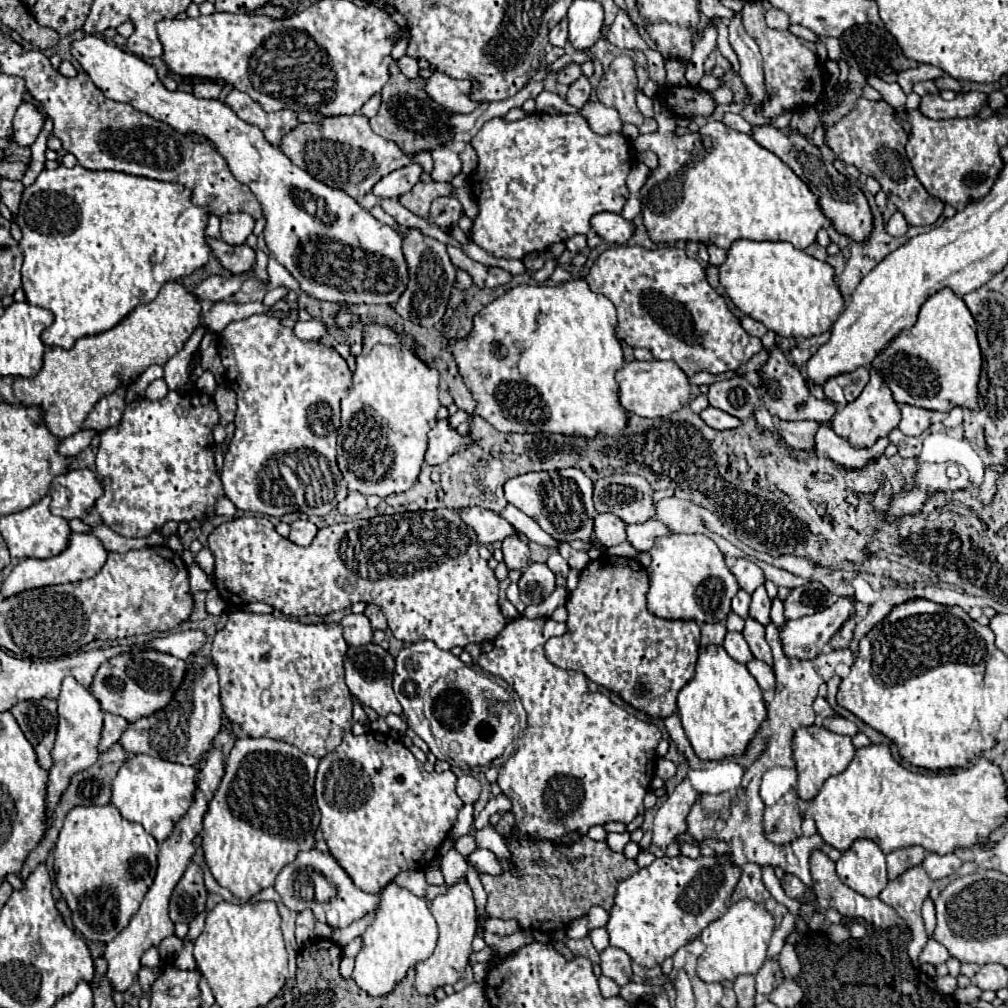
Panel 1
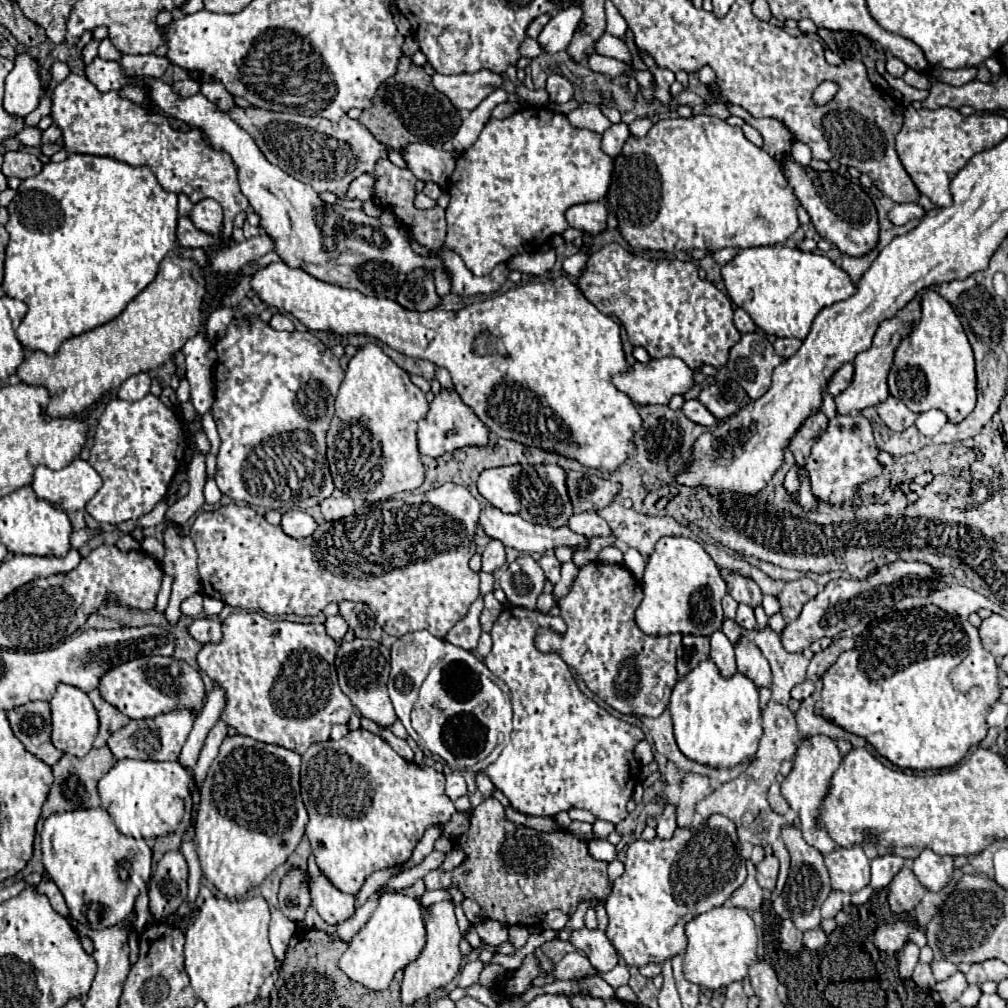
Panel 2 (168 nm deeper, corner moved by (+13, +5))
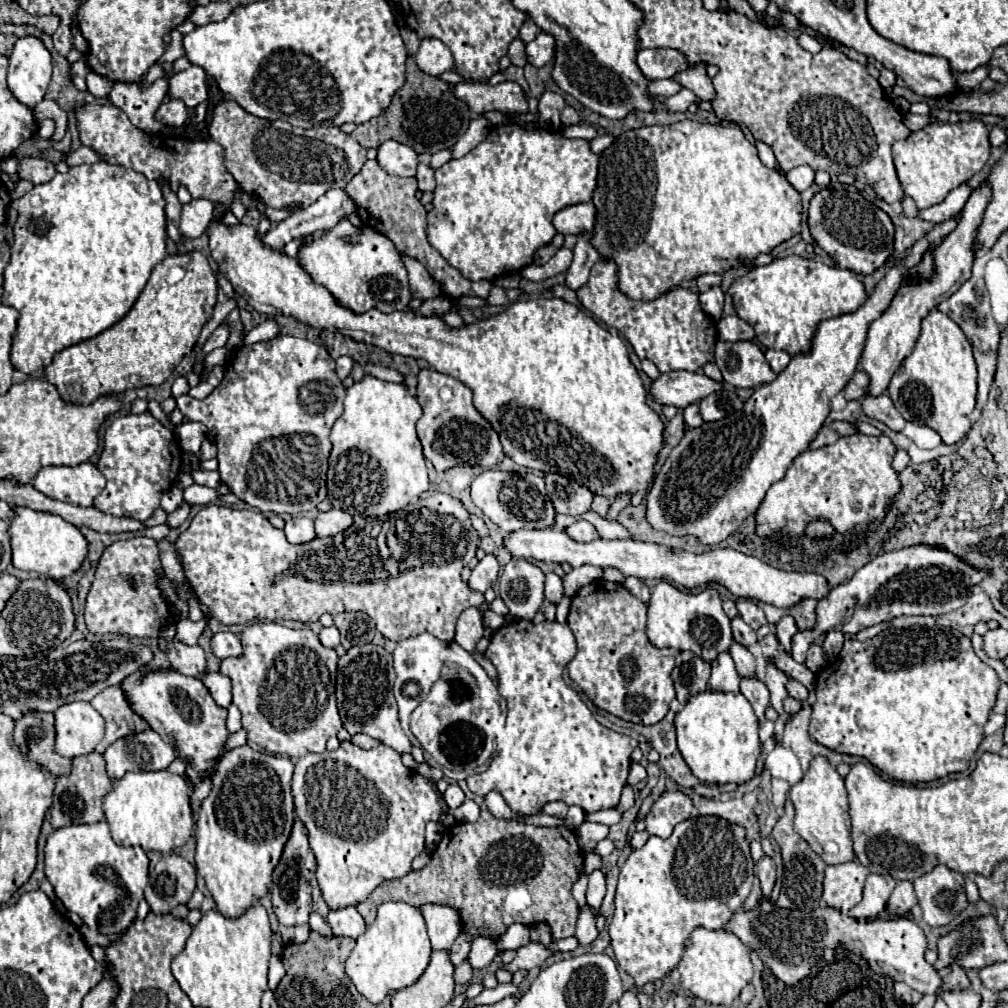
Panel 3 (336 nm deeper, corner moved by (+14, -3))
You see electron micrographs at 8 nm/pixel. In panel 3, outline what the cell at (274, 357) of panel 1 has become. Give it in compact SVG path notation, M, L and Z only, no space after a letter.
M276 336L274 340L270 342L258 342L258 344L248 344L248 346L242 346L232 362L226 366L226 372L224 372L224 380L220 382L220 386L204 400L194 400L190 398L188 394L184 396L178 396L174 398L176 400L176 406L178 410L184 414L184 420L198 420L202 422L214 444L218 446L218 472L220 472L220 478L222 478L222 484L226 484L230 488L230 492L234 496L238 496L242 502L246 502L248 506L252 508L258 508L260 512L274 512L274 514L304 514L312 508L316 508L322 500L326 500L326 470L328 470L328 454L330 454L330 430L334 426L334 422L340 418L342 414L342 398L344 398L344 386L340 382L340 378L336 376L336 362L330 358L330 354L326 352L324 346L318 346L310 340L304 340L304 338L294 338L294 336Z

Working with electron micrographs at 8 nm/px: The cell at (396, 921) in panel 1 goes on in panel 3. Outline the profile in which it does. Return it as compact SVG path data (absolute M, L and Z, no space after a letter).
M384 902L378 908L376 920L358 936L356 948L346 960L346 974L362 996L378 1004L388 992L396 992L416 982L430 962L430 952L432 948L420 910L406 902Z

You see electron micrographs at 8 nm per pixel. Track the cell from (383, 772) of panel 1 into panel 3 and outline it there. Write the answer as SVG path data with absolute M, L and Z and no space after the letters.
M342 742L338 750L326 750L322 754L306 754L304 758L298 760L296 764L296 770L294 770L294 778L292 778L292 796L294 796L294 806L296 806L296 814L298 818L302 820L302 824L306 826L306 832L308 832L308 840L310 840L310 848L316 856L316 878L318 878L318 884L320 884L320 890L322 890L322 896L328 904L328 908L346 908L346 906L356 906L358 902L364 902L370 892L380 886L382 882L386 880L392 880L392 878L402 878L410 872L410 864L412 860L424 850L424 828L426 824L432 820L432 822L440 822L440 816L442 812L448 812L446 808L446 800L442 798L442 794L438 792L436 784L424 776L420 776L416 770L410 770L402 764L400 760L400 754L388 746L378 746L378 748L372 748L372 750L362 750L358 748L356 744L352 742Z

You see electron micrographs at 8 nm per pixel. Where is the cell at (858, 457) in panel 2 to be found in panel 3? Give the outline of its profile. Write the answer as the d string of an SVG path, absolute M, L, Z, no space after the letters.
M850 434L830 446L802 452L786 476L770 486L756 514L756 532L760 536L772 536L772 532L800 536L814 518L824 518L838 532L848 532L856 524L882 518L892 496L900 490L898 474L890 466L894 452L892 440L884 434Z

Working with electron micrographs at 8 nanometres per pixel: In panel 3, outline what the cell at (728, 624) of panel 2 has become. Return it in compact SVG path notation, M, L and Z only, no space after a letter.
M734 642L728 652L730 652L730 656L732 656L734 664L736 664L738 674L742 674L742 676L752 676L752 672L756 672L756 670L754 670L754 656L752 656L742 644Z

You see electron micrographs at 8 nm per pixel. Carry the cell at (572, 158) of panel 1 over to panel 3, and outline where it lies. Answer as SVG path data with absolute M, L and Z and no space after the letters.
M516 122L494 126L464 158L436 170L434 210L428 212L428 240L468 280L494 280L504 272L516 272L532 264L538 248L552 242L556 236L552 218L558 210L592 200L598 160L588 140L570 140L560 132L530 130Z

